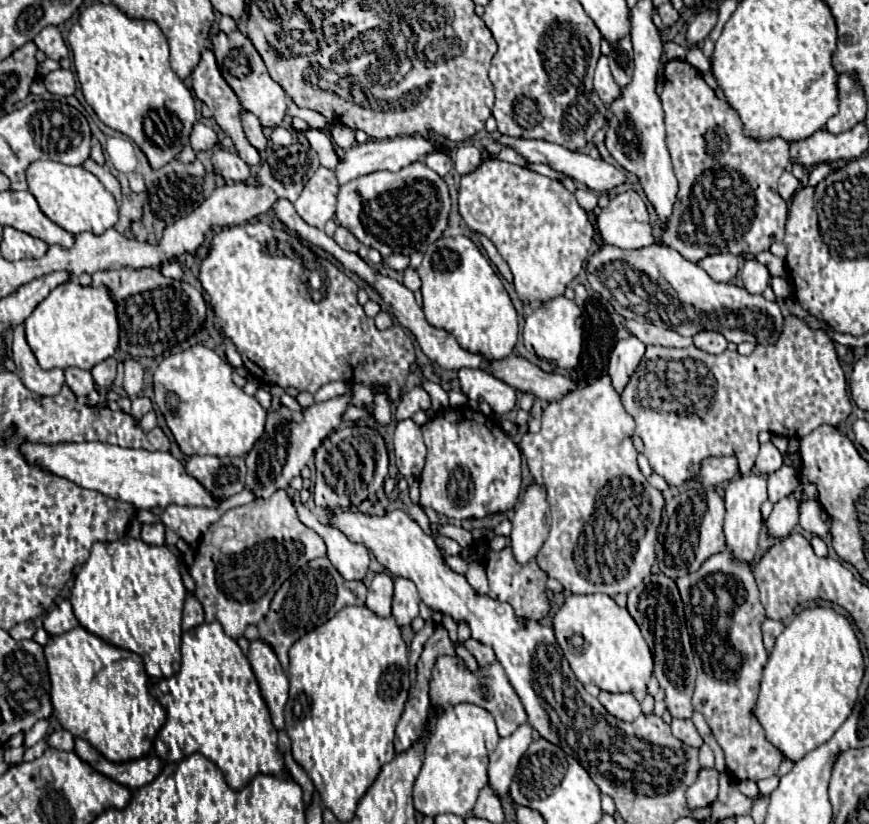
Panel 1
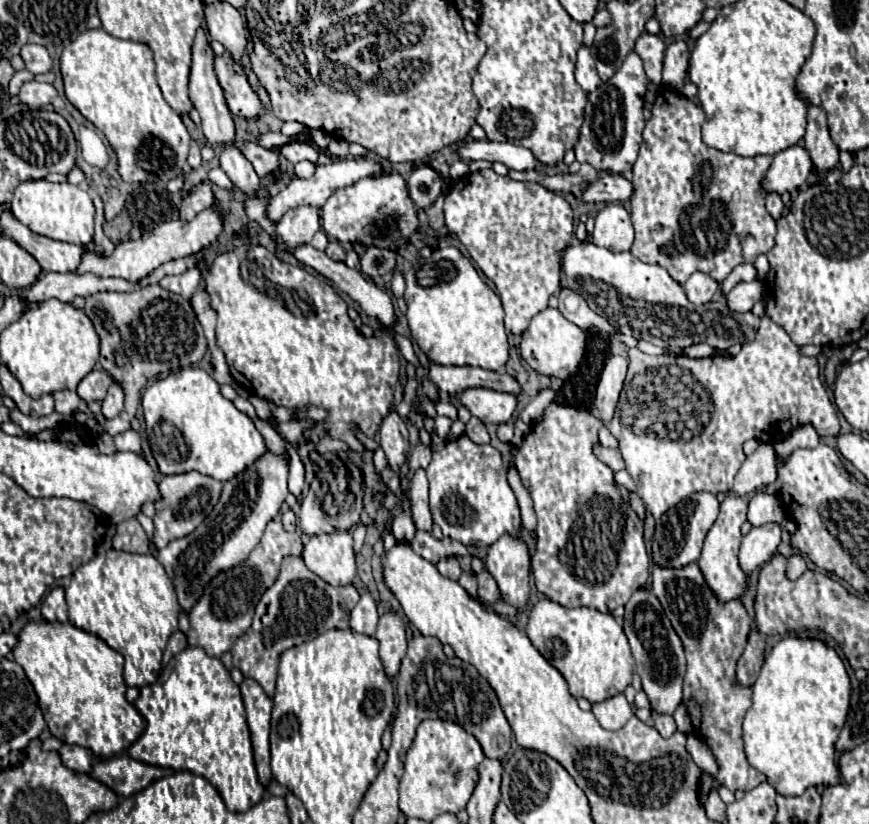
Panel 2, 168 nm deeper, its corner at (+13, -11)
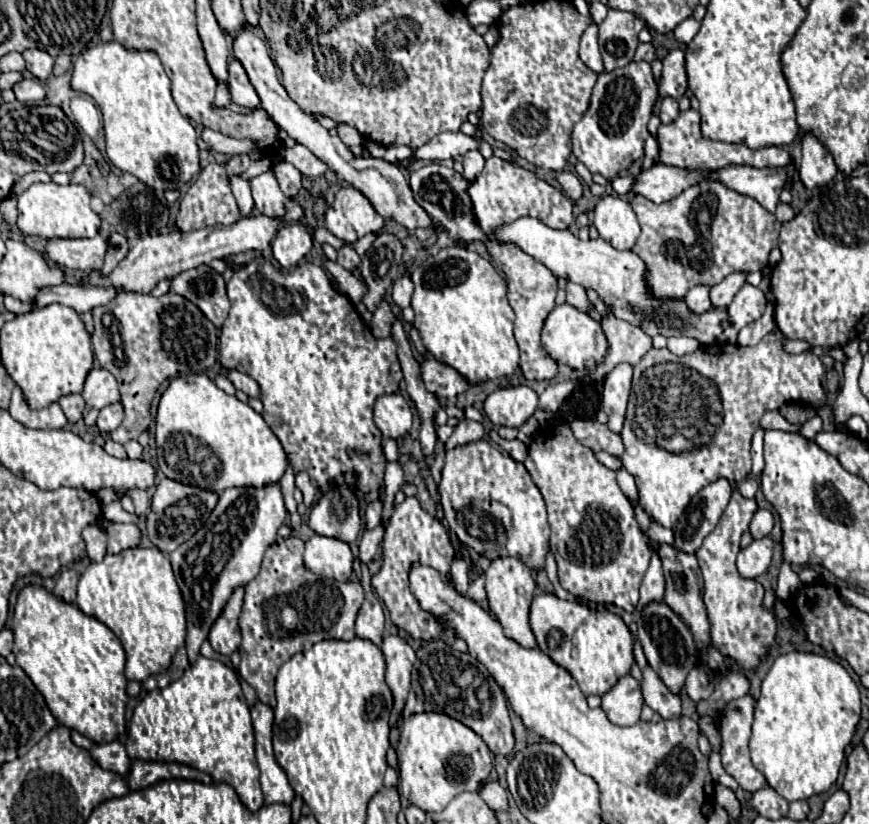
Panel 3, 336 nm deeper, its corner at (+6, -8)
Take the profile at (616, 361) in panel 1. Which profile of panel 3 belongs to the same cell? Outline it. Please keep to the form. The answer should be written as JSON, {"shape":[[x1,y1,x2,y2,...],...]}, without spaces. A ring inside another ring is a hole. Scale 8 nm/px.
{"shape":[[621,363,605,379,603,411,609,417,607,427,613,433,621,433,621,429,623,429,627,399,629,399,629,393,631,393,631,377,633,377,633,367,629,363]]}

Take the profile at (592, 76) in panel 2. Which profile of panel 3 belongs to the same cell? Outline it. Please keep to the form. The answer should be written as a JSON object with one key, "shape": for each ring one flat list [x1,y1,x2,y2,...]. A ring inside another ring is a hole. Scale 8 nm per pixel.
{"shape":[[591,23,583,37,581,37,581,47,579,47,579,57,587,67,591,67,595,73,603,73,603,61,597,45,597,25]]}

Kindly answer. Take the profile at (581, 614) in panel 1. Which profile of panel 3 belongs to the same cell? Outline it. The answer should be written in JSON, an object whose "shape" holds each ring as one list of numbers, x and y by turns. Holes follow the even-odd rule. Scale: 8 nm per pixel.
{"shape":[[537,593,531,601,529,623,531,623,531,631,537,639,539,649,545,655,549,655,559,667,567,669,585,695,605,695,619,681,619,677,629,673,629,669,635,661,631,631,623,623,623,619,613,613,601,613,601,611,593,611,589,607,583,607,579,603,573,603,573,601,563,601,563,599,557,599,557,595,553,595,553,593]]}

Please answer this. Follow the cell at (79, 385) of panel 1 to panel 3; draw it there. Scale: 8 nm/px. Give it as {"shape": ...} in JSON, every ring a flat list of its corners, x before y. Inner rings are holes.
{"shape":[[65,395,59,399,59,405,61,405,69,423,77,423,81,419,83,409,85,409,85,401,81,395]]}

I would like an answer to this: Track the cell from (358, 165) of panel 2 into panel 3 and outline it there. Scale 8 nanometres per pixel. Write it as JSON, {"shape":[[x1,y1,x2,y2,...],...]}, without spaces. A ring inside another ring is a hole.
{"shape":[[287,201,287,215,285,219,271,219,265,215,251,215,247,219,241,219,233,225,215,225,205,227,199,231,171,231,161,233,157,237,145,237,137,241,129,242,129,255,113,269,109,277,101,277,99,271,89,271,87,283,99,283,101,287,119,287,123,291,137,291,137,293,149,293,161,279,171,279,171,275,179,275,179,271,197,267,199,263,209,263,213,259,223,259,227,255,235,255,241,251,257,249,263,251,271,245,271,239,275,237,279,225,289,221,299,221,303,217,303,207,299,203]]}

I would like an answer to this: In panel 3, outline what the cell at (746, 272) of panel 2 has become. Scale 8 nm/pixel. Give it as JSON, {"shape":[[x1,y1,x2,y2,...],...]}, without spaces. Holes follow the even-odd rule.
{"shape":[[731,273,727,279,723,279,709,291,711,305,717,309,727,307,743,283,745,283,745,273]]}

